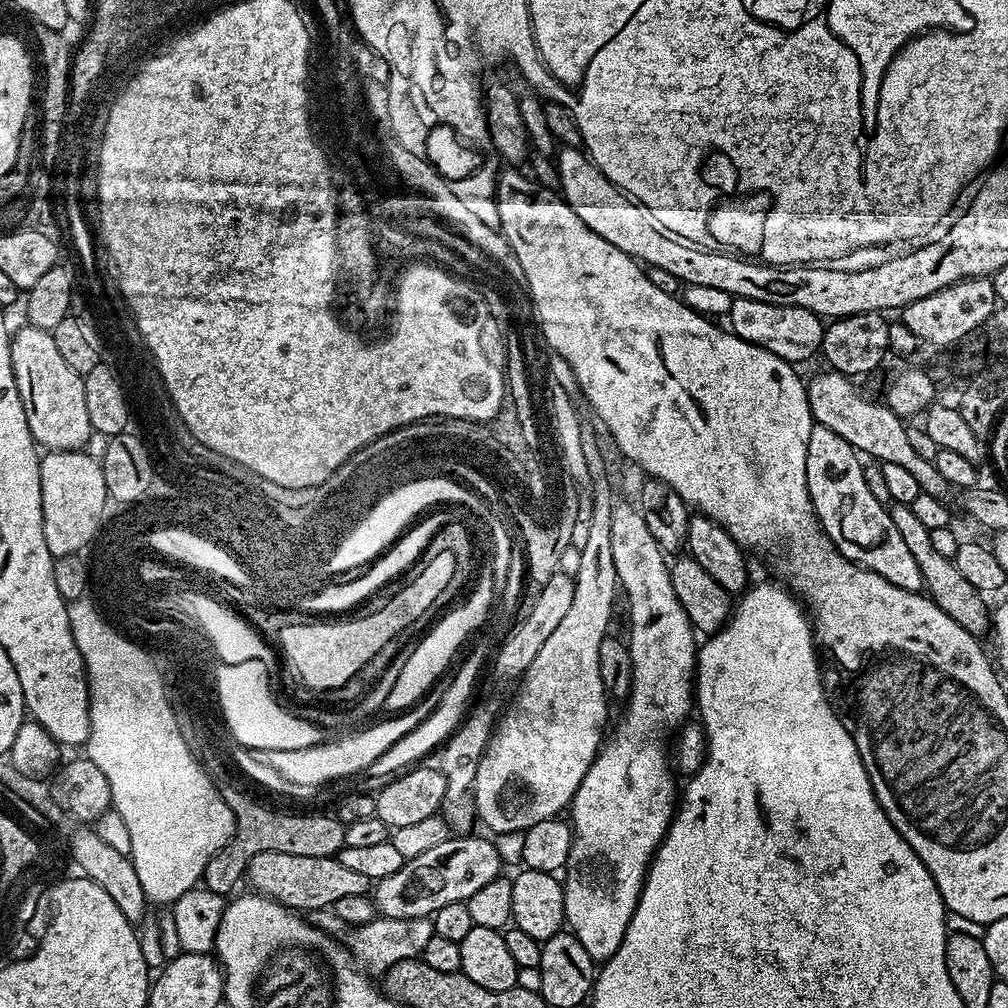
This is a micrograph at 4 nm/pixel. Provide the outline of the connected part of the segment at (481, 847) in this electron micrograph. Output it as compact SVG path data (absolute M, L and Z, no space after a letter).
M456 834L451 838L438 843L438 846L431 847L430 850L418 854L418 858L410 858L404 861L402 870L397 870L390 874L390 878L382 878L375 881L374 899L376 902L376 911L381 917L390 919L422 919L424 917L435 916L442 906L447 904L463 904L482 886L494 882L502 874L500 868L500 852L487 840L489 837L476 836L477 834Z

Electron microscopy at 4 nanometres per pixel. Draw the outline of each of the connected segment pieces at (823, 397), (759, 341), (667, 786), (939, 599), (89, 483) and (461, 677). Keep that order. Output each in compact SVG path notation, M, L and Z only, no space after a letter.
M823 370L811 381L807 381L808 401L812 411L812 419L817 424L826 426L826 430L834 430L841 438L846 438L856 451L866 451L880 464L902 466L911 474L922 492L934 494L934 498L947 501L950 485L942 474L938 474L935 463L920 458L917 451L910 446L907 437L909 425L894 414L888 405L879 399L871 400L862 389L856 388L857 381L841 372Z
M745 296L733 299L726 320L731 332L738 338L754 342L754 346L762 346L762 350L770 350L770 354L778 354L778 358L787 360L793 366L799 365L799 360L808 360L820 352L826 327L825 321L808 308L767 304Z
M616 502L612 508L610 542L613 543L614 567L623 599L624 596L628 599L628 618L632 622L632 633L626 636L632 659L632 688L626 697L628 709L625 710L612 741L610 736L596 753L590 770L586 770L586 778L582 778L572 799L572 845L566 871L562 876L564 923L567 931L576 936L582 946L586 946L586 954L590 954L590 958L597 962L608 960L616 953L618 946L622 946L626 926L630 926L630 918L640 900L648 866L676 815L678 784L676 788L676 780L672 777L674 768L670 763L669 753L664 753L664 748L660 745L660 735L671 728L671 732L679 729L689 719L688 711L693 711L698 651L697 633L686 610L682 610L682 602L678 602L678 594L674 594L674 582L670 582L669 561L658 542L654 542L650 529L646 527L644 515L635 503Z
M893 503L889 507L891 521L897 527L901 537L905 540L906 546L910 549L910 554L918 563L919 570L924 578L924 585L931 599L944 613L950 614L952 618L967 632L975 636L982 636L991 627L990 608L987 608L983 595L972 586L970 582L959 573L955 561L951 557L939 554L934 544L930 542L930 531L915 517L911 505Z
M45 451L40 457L42 534L46 534L46 546L53 558L83 553L95 541L92 539L104 520L104 507L110 504L104 465L86 453Z
M482 650L471 651L468 655L471 663L467 664L467 668L464 668L461 673L455 675L454 682L448 684L448 687L440 694L433 708L421 719L419 726L410 730L412 736L406 734L408 740L405 740L404 737L398 738L398 742L394 742L394 746L390 746L390 750L386 750L386 754L382 754L382 758L378 758L371 764L367 775L387 774L395 771L401 773L419 765L420 758L432 750L434 752L459 727L467 713L468 702L472 696L480 668L486 660L486 654Z

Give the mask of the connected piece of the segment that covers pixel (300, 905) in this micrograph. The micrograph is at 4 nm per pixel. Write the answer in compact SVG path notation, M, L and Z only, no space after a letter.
M263 851L256 854L245 868L246 880L261 896L270 897L292 911L307 912L312 909L333 907L339 898L347 895L367 895L372 882L361 873L347 869L339 857L307 857L300 854L283 854L277 851Z

